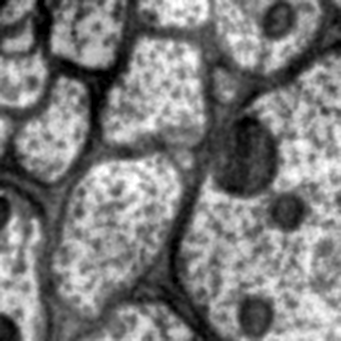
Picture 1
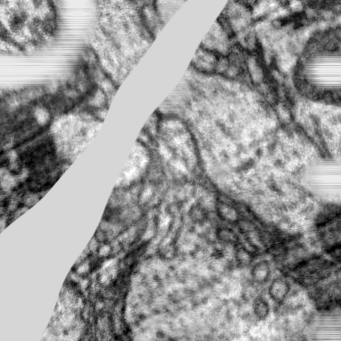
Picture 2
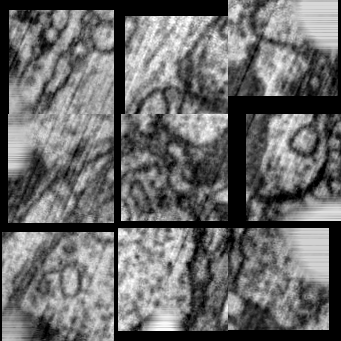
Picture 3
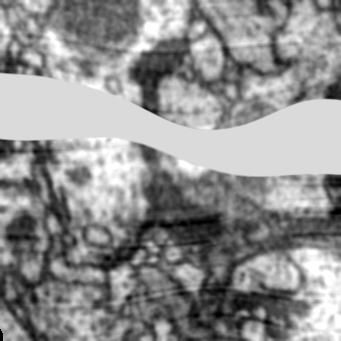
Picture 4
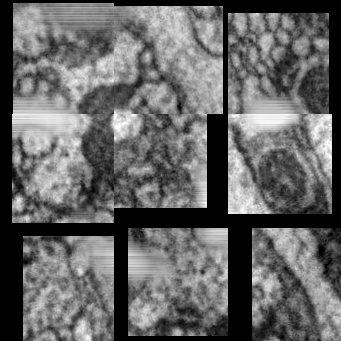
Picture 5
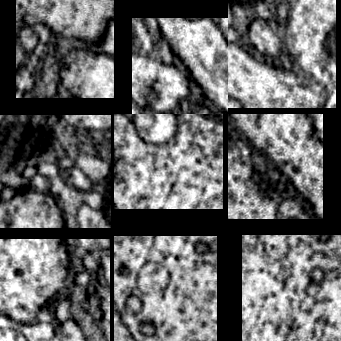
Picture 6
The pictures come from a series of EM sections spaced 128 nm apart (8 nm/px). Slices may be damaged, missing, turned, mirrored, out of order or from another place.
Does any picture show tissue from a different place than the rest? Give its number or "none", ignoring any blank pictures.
1

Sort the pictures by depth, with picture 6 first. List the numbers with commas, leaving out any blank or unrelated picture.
6, 2, 3, 5, 4

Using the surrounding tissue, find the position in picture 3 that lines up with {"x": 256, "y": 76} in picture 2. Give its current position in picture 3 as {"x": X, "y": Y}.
{"x": 61, "y": 60}

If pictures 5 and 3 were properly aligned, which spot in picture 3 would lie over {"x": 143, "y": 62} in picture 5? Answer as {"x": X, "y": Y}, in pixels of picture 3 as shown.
{"x": 179, "y": 67}

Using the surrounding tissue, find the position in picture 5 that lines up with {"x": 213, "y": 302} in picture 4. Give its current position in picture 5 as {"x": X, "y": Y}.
{"x": 154, "y": 303}

